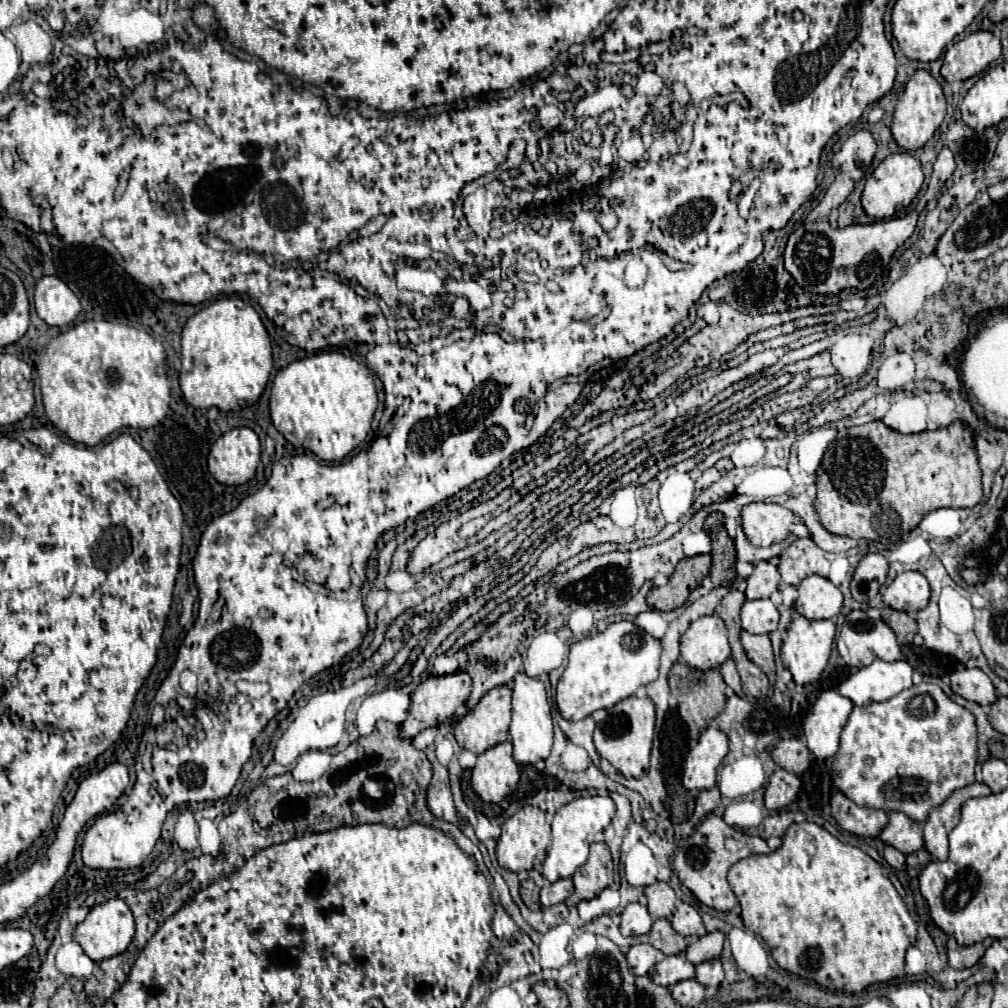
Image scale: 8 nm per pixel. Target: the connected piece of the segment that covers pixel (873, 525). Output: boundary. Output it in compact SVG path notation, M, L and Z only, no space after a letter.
M871 421L859 427L847 427L825 449L817 471L815 507L821 525L835 535L851 539L871 539L879 543L897 543L913 531L919 521L935 509L975 507L981 501L981 473L973 443L973 431L955 421L949 427L923 431L917 435L901 435L889 429L883 421Z

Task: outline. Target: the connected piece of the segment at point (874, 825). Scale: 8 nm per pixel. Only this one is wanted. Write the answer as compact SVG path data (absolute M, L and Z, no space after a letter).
M839 791L831 796L831 815L839 823L839 827L863 837L877 837L887 825L885 811L859 807Z

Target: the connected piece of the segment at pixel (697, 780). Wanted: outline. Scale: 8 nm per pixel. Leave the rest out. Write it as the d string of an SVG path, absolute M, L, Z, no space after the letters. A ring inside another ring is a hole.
M707 727L694 743L685 759L683 787L711 789L715 787L715 773L727 755L727 735L717 727Z

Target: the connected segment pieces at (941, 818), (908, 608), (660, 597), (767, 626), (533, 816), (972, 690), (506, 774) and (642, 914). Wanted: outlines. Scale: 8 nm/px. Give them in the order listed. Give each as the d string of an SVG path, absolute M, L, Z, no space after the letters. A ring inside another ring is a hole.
M971 783L963 789L953 791L953 795L949 795L947 801L943 801L939 807L931 809L929 819L923 825L923 839L925 839L925 849L933 855L933 859L947 859L947 851L949 851L947 833L957 823L961 803L965 803L965 799L981 797L981 795L989 795L989 793L991 793L991 789L987 785Z
M917 571L901 573L883 591L883 603L909 615L921 611L929 603L929 583Z
M695 555L681 559L669 577L667 585L653 587L647 595L647 605L655 611L671 611L685 603L691 589L695 589L701 579L709 573L711 555Z
M769 599L745 601L741 607L741 623L749 633L771 633L777 629L779 611Z
M527 805L523 809L515 811L501 825L501 837L497 839L497 861L501 867L515 871L515 873L535 869L545 859L545 851L547 851L549 841L551 841L551 829L545 821L545 813L539 807Z
M979 668L959 669L951 674L951 689L967 701L975 701L981 707L989 707L995 699L995 687L991 679Z
M505 741L477 755L477 763L471 771L471 785L483 801L499 803L517 787L519 767L511 751L511 743Z
M629 903L625 911L621 913L621 935L623 937L649 933L651 927L653 927L653 919L647 907L641 903Z

